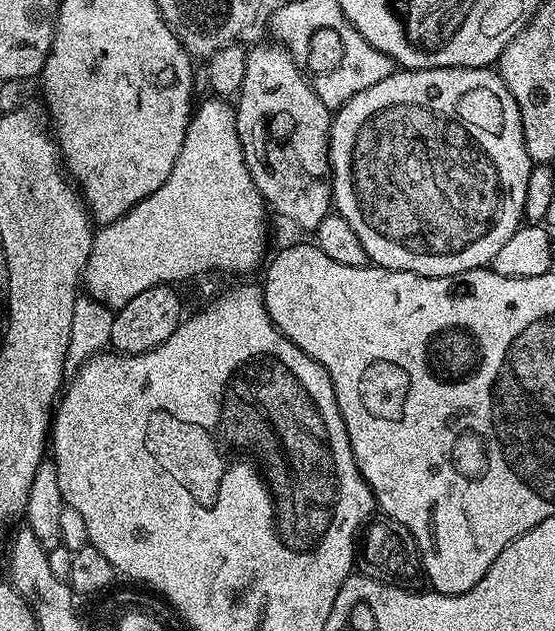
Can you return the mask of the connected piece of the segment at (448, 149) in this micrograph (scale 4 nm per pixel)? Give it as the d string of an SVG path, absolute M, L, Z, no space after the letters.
M451 66L429 70L397 69L386 80L370 84L364 92L350 96L346 104L332 114L332 131L328 137L328 159L332 161L332 205L354 228L369 263L387 270L409 270L418 276L441 278L458 272L487 267L498 256L498 251L525 221L526 192L530 184L530 172L534 165L526 152L526 140L522 132L522 116L518 104L495 69L487 66Z

